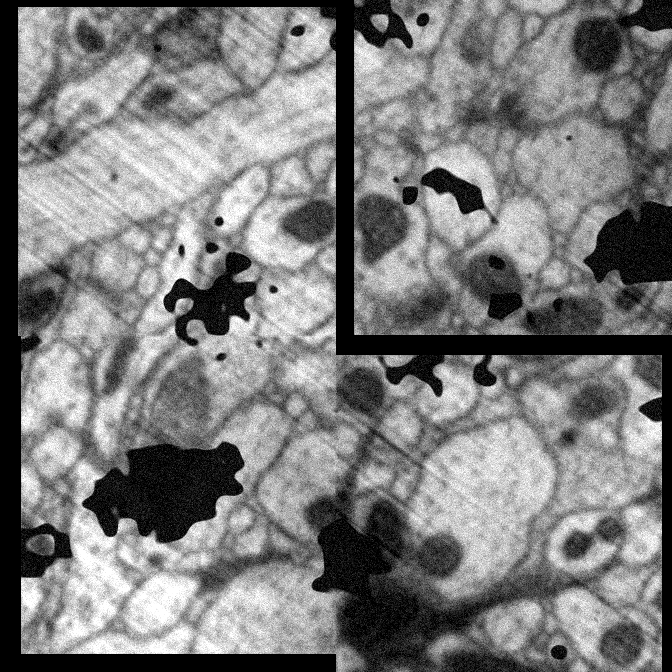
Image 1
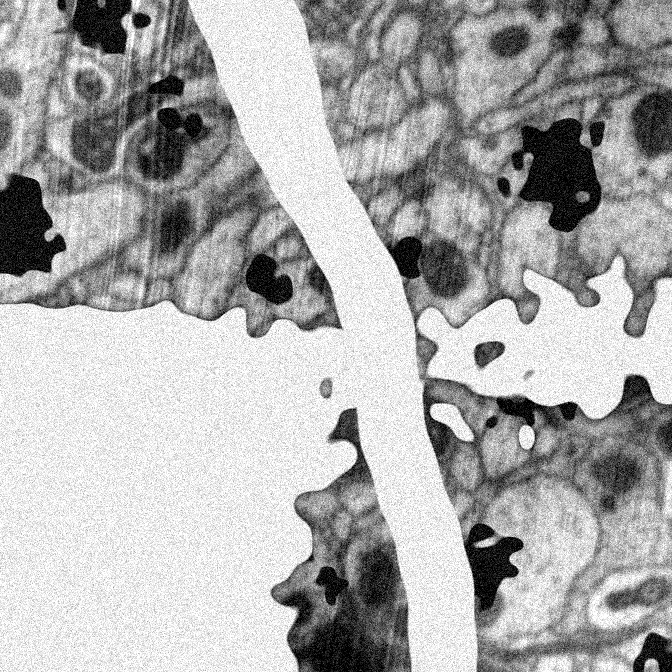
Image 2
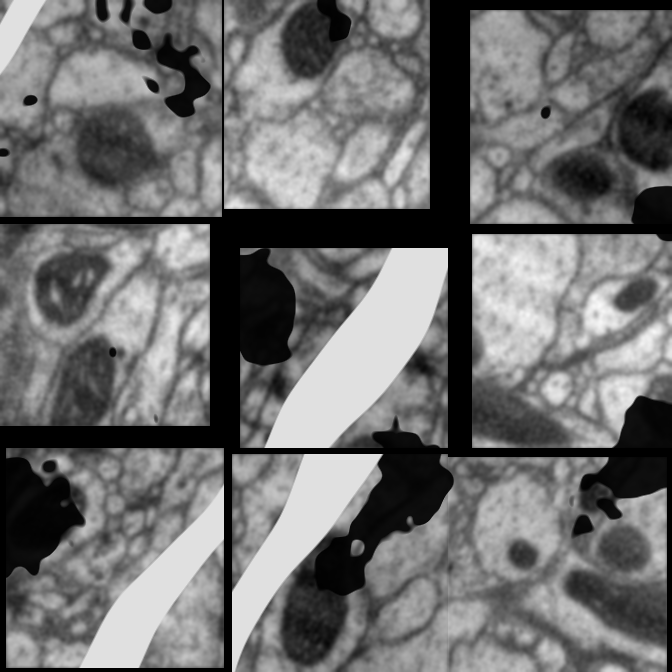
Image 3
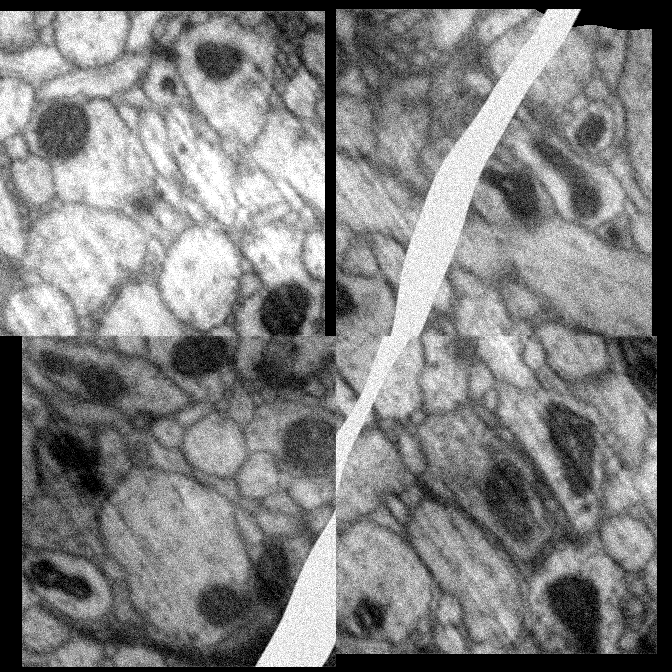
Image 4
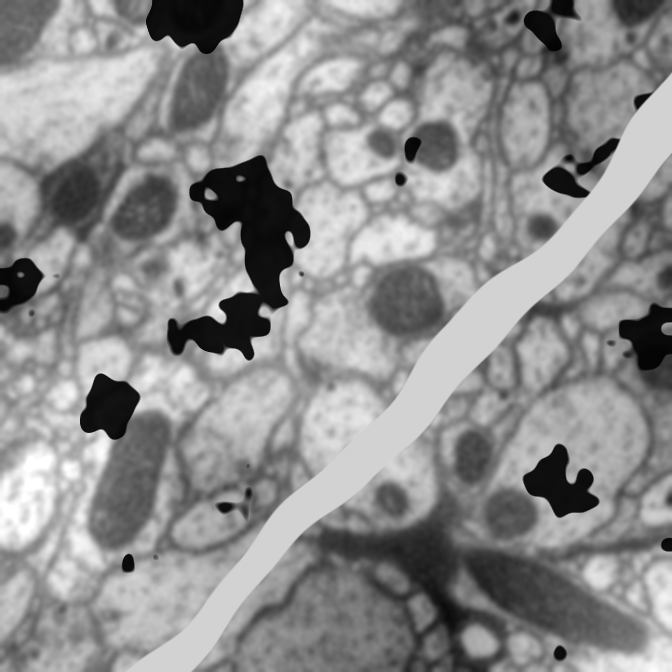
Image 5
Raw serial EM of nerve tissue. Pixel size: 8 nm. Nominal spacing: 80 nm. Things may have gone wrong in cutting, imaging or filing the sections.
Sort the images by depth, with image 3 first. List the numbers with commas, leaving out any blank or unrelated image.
3, 5, 2, 4, 1

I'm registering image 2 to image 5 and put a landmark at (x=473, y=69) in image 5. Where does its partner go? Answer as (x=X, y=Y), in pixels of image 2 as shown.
(x=475, y=184)

